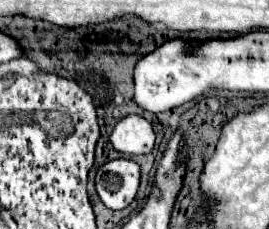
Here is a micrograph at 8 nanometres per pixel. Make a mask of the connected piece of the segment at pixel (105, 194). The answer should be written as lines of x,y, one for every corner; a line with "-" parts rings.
131,159
107,161
97,171
95,189
107,209
125,209
135,199
135,193
139,189
139,165

